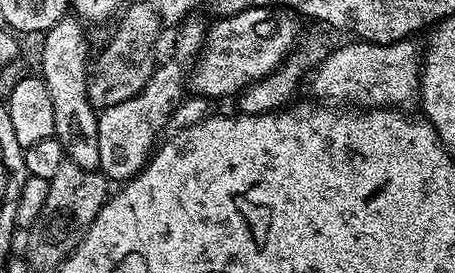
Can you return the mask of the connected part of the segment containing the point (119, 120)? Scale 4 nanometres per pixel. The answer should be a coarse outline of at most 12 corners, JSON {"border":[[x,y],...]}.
{"border":[[186,18],[177,60],[97,117],[100,171],[132,180],[185,99],[206,21]]}

